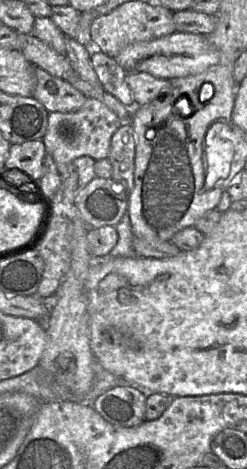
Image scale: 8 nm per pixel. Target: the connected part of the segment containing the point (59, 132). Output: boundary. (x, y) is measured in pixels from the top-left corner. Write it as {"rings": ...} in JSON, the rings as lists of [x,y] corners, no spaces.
{"rings":[[[87,98],[83,106],[76,111],[49,113],[47,129],[42,141],[45,145],[46,153],[52,156],[56,164],[61,183],[68,177],[69,164],[75,159],[82,156],[88,156],[94,161],[107,158],[110,151],[111,138],[121,125],[122,121],[113,111],[105,106],[102,101],[93,98]]]}

